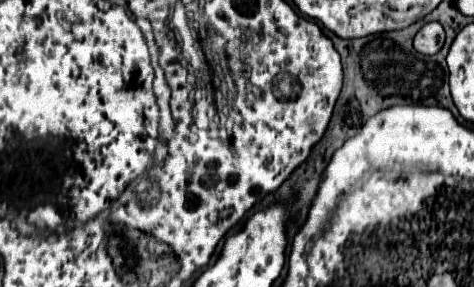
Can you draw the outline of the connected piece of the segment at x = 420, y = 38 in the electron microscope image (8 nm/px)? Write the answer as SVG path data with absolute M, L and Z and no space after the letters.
M426 23L414 37L414 47L422 55L436 55L444 45L444 29L440 23Z

